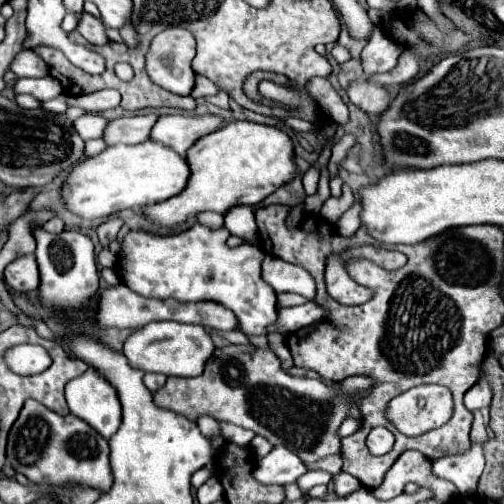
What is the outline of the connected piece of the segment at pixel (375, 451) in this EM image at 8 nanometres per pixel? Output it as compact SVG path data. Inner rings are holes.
M375 427L369 433L366 444L371 454L381 456L391 450L394 441L391 431L384 427Z

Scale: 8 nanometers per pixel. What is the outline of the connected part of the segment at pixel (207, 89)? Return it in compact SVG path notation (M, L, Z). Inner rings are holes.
M197 76L197 80L195 80L195 88L193 88L191 96L193 96L193 98L201 98L201 96L215 96L217 90L219 90L219 88L217 88L215 82L211 82L211 80L203 78L203 76Z

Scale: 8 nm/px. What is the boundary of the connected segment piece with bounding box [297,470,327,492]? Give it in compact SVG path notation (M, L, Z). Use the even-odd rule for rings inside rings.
M309 470L297 484L299 484L299 488L301 488L303 492L307 492L309 488L315 486L317 480L327 480L327 472L321 472L321 470Z

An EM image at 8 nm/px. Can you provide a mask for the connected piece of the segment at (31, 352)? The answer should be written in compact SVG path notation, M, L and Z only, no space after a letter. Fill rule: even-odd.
M31 344L13 346L11 350L7 350L5 358L7 358L7 364L11 366L11 370L15 370L17 374L23 374L23 376L43 372L51 366L51 356L41 346L31 346Z

